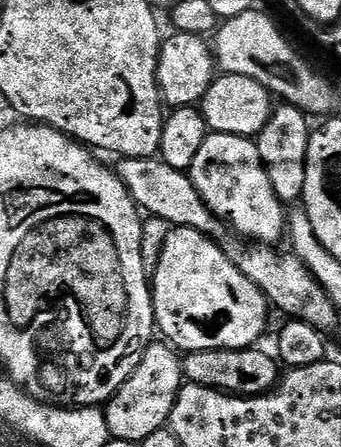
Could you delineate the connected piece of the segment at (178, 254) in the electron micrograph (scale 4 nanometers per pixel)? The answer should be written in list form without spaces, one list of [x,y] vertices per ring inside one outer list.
[[[171,228],[150,286],[159,334],[181,352],[254,347],[268,327],[270,304],[258,285],[238,273],[214,240],[194,229]]]

